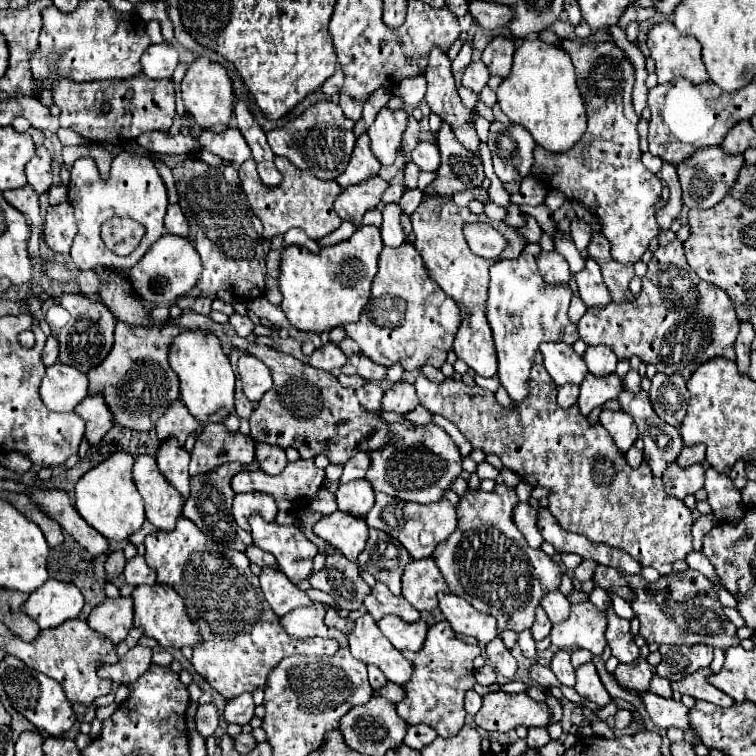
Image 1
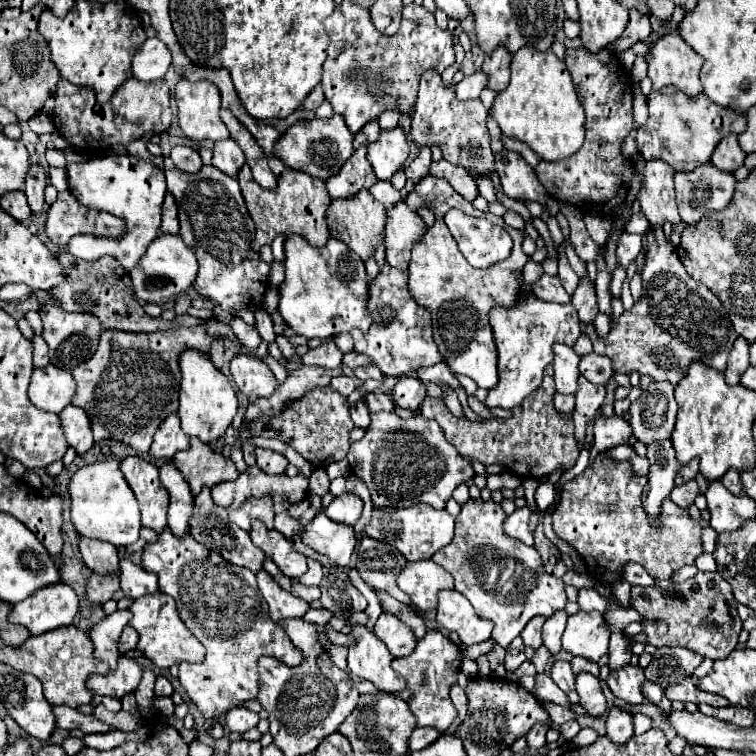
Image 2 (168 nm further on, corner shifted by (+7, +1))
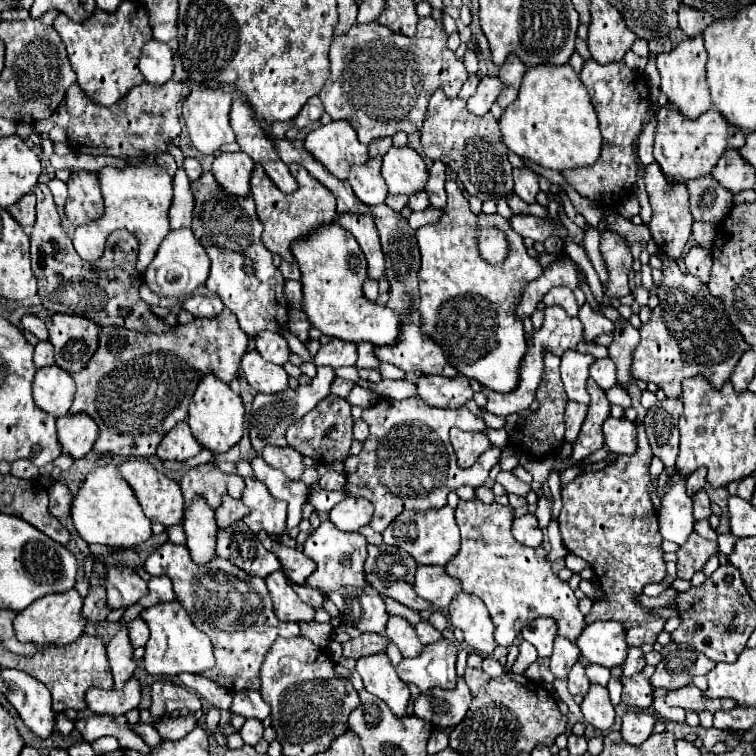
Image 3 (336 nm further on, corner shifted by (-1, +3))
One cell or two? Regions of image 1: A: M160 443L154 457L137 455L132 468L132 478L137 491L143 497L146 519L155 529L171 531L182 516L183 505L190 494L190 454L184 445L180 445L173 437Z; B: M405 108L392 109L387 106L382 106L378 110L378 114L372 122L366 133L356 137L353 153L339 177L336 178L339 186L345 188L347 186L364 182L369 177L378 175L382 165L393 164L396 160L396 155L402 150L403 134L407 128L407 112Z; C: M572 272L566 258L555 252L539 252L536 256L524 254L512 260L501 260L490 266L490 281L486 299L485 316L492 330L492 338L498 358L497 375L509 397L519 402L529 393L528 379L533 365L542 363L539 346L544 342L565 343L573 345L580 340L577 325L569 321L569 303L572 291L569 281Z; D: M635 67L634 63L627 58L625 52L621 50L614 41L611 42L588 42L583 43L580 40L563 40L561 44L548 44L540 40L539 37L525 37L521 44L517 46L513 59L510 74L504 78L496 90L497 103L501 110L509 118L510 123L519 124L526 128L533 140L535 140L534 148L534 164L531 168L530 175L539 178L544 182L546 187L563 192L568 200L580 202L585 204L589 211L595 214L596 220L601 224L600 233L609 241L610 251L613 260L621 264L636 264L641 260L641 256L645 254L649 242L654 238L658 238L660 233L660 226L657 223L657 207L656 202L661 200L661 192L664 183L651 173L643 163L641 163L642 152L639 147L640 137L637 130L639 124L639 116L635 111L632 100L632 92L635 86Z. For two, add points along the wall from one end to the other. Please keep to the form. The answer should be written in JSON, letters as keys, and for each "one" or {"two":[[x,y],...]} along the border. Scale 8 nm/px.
{"A":{"two":[[154,456],[160,473],[185,499]]},"B":{"two":[[366,132],[369,138],[369,149],[381,165]]},"C":{"two":[[534,256],[537,269],[546,281],[550,283],[568,283]]},"D":{"two":[[559,45],[570,57],[586,125],[580,138],[564,151],[550,151],[536,145]]}}

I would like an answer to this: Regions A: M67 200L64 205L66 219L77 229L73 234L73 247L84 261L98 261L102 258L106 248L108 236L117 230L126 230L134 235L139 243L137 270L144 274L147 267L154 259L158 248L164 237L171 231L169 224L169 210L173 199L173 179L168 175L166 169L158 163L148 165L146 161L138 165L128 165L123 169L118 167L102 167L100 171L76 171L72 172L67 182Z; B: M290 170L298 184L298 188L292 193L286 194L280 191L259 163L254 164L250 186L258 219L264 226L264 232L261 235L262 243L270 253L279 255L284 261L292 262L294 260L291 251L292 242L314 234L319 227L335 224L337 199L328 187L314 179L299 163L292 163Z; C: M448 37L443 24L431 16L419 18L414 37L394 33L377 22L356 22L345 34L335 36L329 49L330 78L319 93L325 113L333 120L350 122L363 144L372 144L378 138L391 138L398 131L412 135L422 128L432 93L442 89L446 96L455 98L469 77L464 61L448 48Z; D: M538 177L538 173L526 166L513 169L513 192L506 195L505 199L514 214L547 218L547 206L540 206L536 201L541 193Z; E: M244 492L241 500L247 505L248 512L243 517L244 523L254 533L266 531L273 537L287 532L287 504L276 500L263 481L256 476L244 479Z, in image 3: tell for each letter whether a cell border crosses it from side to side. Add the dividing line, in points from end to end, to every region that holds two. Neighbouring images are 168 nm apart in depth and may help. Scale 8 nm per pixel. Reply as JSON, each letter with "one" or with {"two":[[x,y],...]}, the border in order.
{"A":{"two":[[97,172],[96,178],[103,198],[104,210],[98,219],[83,223],[77,228]]},"B":"one","C":"one","D":{"two":[[512,192],[526,202],[537,202]]},"E":"one"}

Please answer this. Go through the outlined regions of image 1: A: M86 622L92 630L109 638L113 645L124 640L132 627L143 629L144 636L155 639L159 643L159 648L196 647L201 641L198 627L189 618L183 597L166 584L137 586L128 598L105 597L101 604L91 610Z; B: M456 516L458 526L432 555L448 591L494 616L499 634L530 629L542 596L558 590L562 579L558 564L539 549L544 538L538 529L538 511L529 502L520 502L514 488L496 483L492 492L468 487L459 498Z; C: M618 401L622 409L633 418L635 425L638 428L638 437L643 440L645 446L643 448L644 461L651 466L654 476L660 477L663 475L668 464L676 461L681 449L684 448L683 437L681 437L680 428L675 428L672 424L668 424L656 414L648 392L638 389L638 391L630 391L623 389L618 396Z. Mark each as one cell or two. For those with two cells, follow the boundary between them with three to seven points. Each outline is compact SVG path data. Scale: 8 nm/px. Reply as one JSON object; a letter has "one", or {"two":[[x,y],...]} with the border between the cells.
{"A":{"two":[[130,597],[133,603],[132,624],[134,626]]},"B":{"two":[[519,501],[512,509],[512,522],[524,539],[533,548],[538,549]]},"C":"one"}

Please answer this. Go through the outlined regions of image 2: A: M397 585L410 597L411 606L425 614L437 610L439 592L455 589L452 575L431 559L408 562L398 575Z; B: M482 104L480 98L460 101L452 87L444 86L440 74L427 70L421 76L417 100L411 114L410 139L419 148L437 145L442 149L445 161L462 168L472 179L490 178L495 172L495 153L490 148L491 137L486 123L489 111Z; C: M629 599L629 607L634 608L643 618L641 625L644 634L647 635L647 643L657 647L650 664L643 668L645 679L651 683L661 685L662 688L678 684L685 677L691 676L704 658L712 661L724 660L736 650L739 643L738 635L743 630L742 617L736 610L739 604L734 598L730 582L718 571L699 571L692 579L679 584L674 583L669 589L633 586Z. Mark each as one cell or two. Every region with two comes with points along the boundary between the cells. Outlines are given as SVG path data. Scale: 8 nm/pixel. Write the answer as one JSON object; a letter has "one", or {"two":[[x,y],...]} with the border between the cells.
{"A":"one","B":"one","C":{"two":[[657,648],[662,645],[681,646],[698,652],[705,657]]}}

